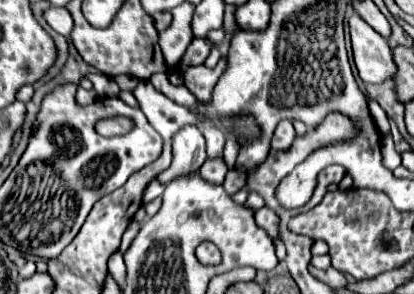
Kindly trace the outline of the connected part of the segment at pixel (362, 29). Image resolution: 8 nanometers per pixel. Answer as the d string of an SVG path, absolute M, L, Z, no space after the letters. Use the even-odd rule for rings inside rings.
M352 14L348 24L352 36L352 54L360 78L366 84L382 84L384 80L392 80L396 76L396 64L388 40L368 26L358 14Z

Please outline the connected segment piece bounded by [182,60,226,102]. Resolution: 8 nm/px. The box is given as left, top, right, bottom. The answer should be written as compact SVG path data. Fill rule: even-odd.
M220 60L216 68L206 68L202 66L188 66L182 76L184 76L184 86L196 96L198 102L210 100L210 92L214 90L214 84L218 82L222 68L226 68L226 62Z

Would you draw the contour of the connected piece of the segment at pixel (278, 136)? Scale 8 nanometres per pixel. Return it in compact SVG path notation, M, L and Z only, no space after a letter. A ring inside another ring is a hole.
M288 120L280 122L274 132L274 138L272 138L272 150L274 152L288 152L294 138L296 138L296 132L294 132L292 122L288 122Z

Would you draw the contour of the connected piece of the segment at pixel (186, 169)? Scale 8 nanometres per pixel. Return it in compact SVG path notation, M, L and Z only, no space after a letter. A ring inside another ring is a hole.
M182 128L182 132L174 136L172 148L174 148L172 164L156 176L156 180L164 186L178 176L188 176L198 172L206 160L206 144L198 128Z

